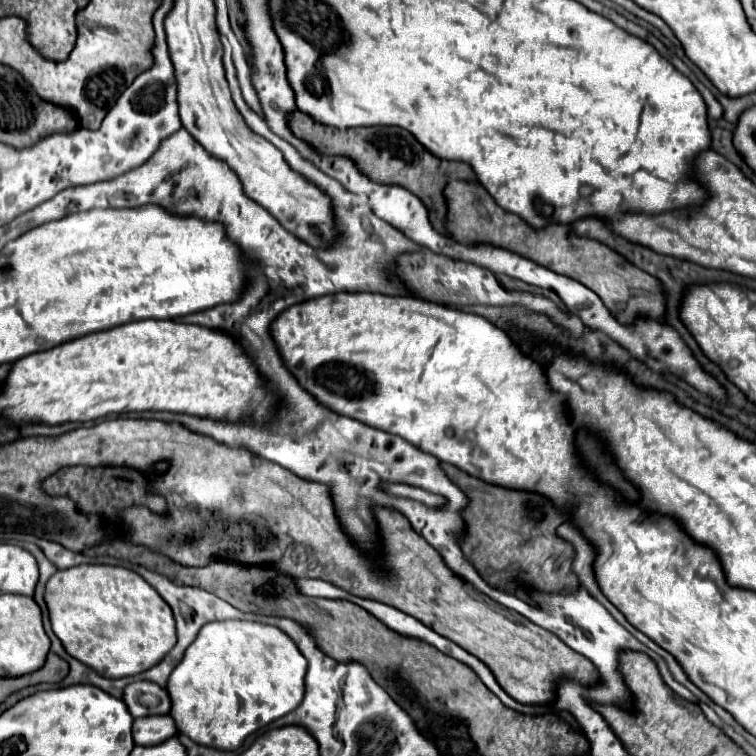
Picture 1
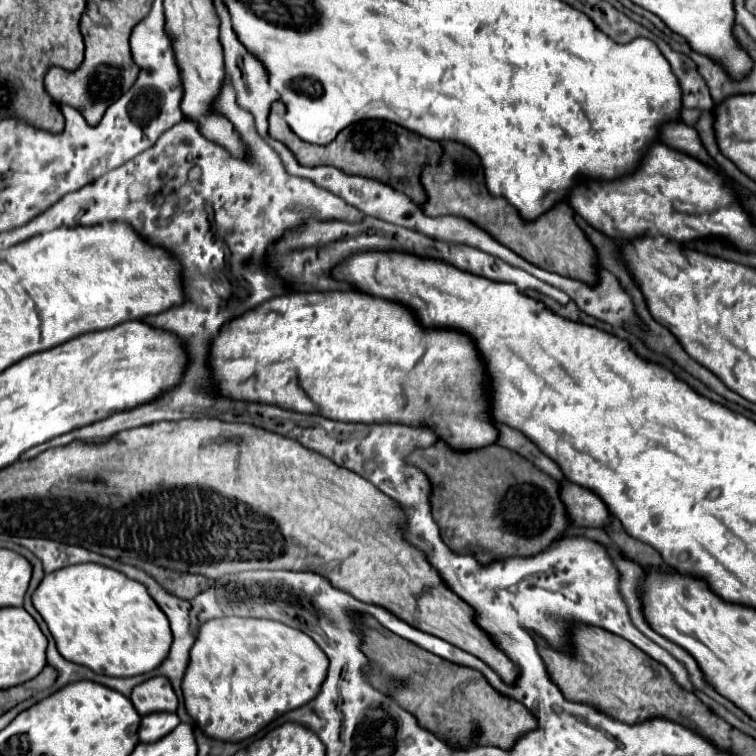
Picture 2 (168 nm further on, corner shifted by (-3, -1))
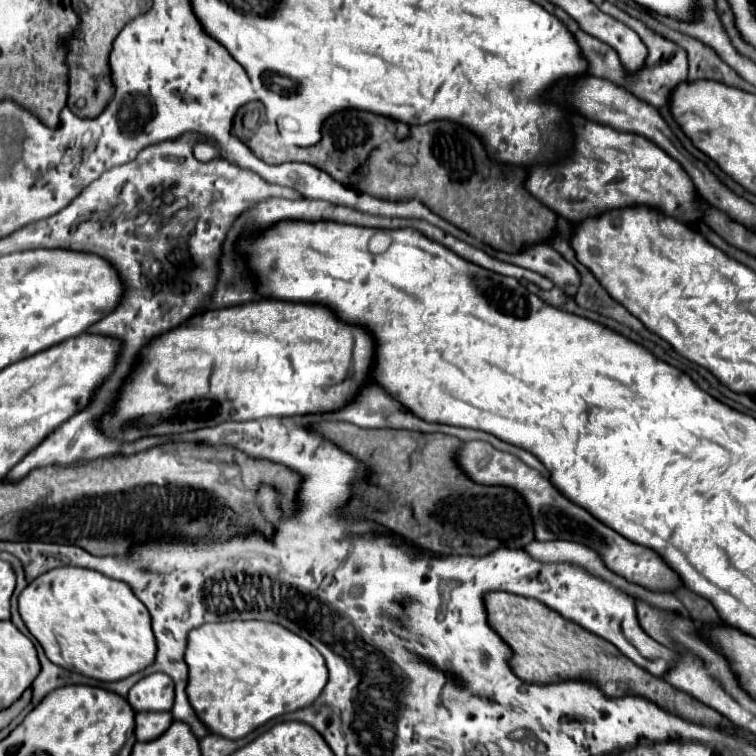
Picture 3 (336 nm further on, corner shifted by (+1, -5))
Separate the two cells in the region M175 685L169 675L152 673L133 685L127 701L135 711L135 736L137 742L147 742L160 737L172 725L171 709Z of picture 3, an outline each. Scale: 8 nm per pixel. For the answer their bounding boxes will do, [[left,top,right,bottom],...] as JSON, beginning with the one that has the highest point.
[[127,673,174,712],[135,711,174,742]]

